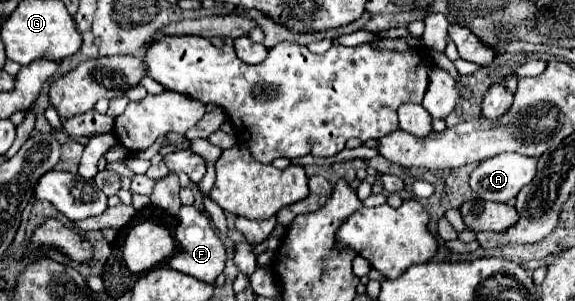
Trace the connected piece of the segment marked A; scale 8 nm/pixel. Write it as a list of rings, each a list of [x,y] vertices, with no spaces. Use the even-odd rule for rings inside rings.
[[[500,153],[482,161],[470,175],[470,187],[484,201],[506,203],[536,175],[536,159],[518,153]]]

